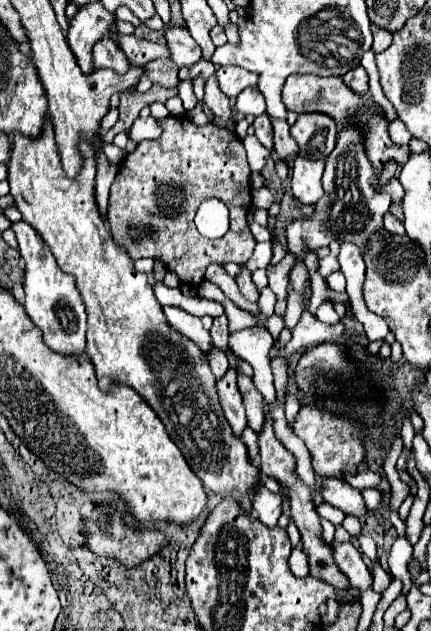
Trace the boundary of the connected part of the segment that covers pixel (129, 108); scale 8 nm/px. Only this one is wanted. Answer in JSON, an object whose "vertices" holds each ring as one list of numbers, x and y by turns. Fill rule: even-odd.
{"vertices":[[123,91,123,93,121,93,121,103,119,103,119,121,113,125,111,131,107,131,107,133,103,135,103,141,113,143,113,137,115,137,117,133,129,131,131,125,133,125,133,121,137,119,139,111,141,111,145,105,149,105,149,103,151,103,151,99,145,99,145,97,143,97,141,93,137,93,137,91,131,91,131,93]]}

